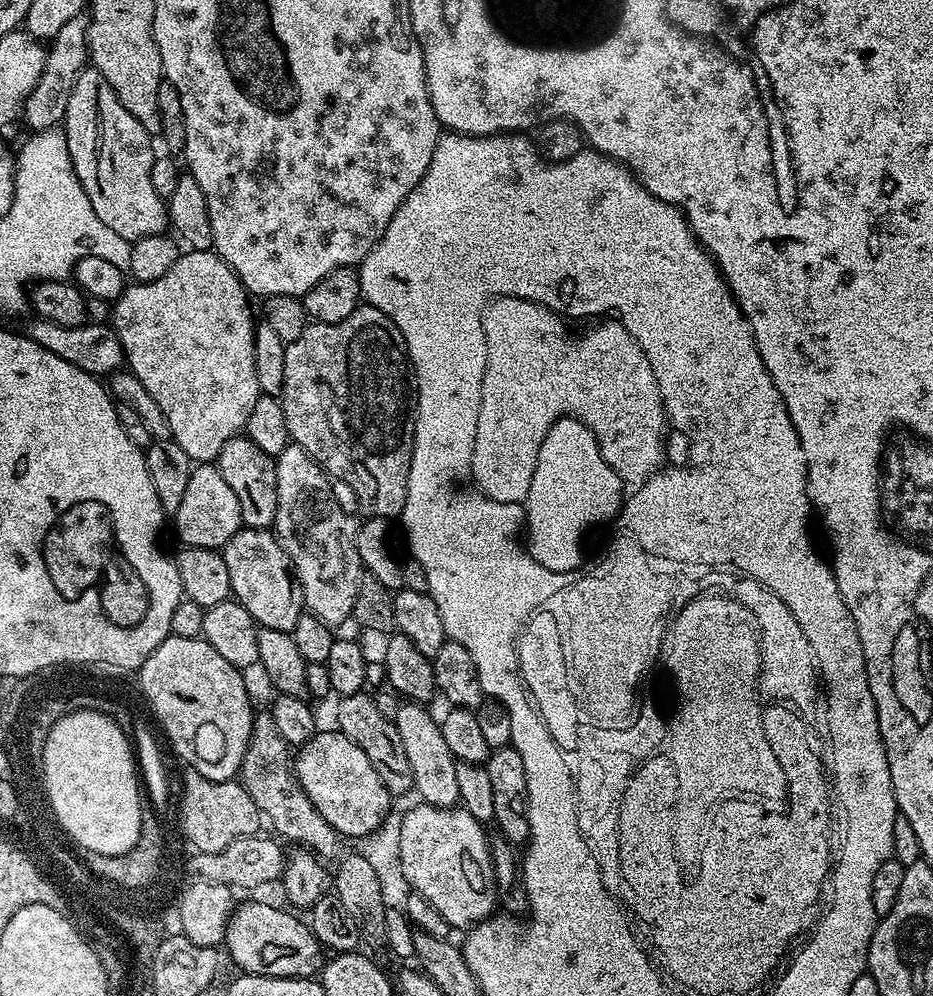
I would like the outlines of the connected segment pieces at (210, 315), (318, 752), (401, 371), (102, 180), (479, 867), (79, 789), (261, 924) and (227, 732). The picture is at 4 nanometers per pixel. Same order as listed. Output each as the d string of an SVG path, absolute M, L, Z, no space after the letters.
M188 250L181 254L178 262L174 262L174 266L170 266L170 270L166 270L166 274L162 274L162 278L154 278L154 282L145 284L129 283L125 287L124 293L112 304L110 327L124 347L127 371L135 374L138 382L142 382L142 386L146 386L150 398L154 398L154 402L158 402L162 414L166 414L166 422L170 422L171 440L178 446L182 446L182 450L186 450L188 457L195 463L215 461L222 448L226 446L226 442L230 442L230 438L244 432L246 422L250 418L251 412L254 411L254 402L258 402L258 398L262 395L258 386L258 374L254 374L254 334L257 321L252 320L251 302L253 303L244 284L236 277L232 267L221 256L216 255L215 251L193 252Z
M317 731L315 738L306 742L304 747L295 753L296 777L306 790L306 796L310 798L310 802L314 802L318 814L322 814L322 818L326 818L326 822L333 830L344 838L347 836L365 838L382 826L383 819L386 818L392 804L393 795L382 782L382 778L378 778L378 770L374 770L374 766L370 766L370 758L366 758L366 754L362 754L362 750L358 750L358 746L354 742L350 742L350 738L346 738L343 732L331 731Z
M361 303L360 307L354 310L354 314L350 314L350 318L342 318L342 322L308 323L306 330L302 330L302 334L298 338L294 338L294 342L286 344L286 362L282 369L282 390L278 399L286 414L286 430L291 443L302 446L302 450L306 450L306 454L310 454L333 481L341 480L356 495L356 504L364 511L365 517L399 517L406 506L406 490L410 482L410 458L412 457L414 426L416 425L416 398L414 395L414 369L408 357L406 342L402 338L402 330L398 330L398 326L394 326L394 322L389 316L382 314L382 310Z
M89 66L82 69L78 74L78 82L74 82L74 94L70 94L70 106L66 106L62 131L66 138L68 153L72 159L74 174L78 178L82 190L86 190L86 198L90 198L90 206L94 206L94 214L98 214L98 218L102 218L102 223L105 226L110 226L110 230L114 230L114 234L122 234L122 238L131 241L150 238L150 234L165 234L166 229L169 227L168 206L165 197L160 196L158 190L154 190L154 185L150 182L150 166L154 166L158 155L157 149L152 149L153 137L142 126L142 122L138 122L138 118L134 118L134 114L130 114L130 110L126 110L126 106L122 106L122 102L118 102L118 94L114 94L110 82L106 82L106 78L102 78L102 74L97 68Z
M413 803L412 808L402 818L401 834L401 866L411 891L430 898L442 918L453 928L467 929L469 926L481 924L493 915L498 908L498 893L490 836L487 836L485 825L480 824L466 809L456 806L436 808L433 804Z
M78 709L76 712L68 713L60 720L54 722L53 728L46 733L46 739L48 745L44 751L44 762L48 766L48 789L52 791L52 805L60 812L61 822L68 824L69 831L77 835L77 839L84 840L86 847L109 850L112 854L124 848L128 849L132 841L140 842L140 831L142 829L142 784L138 779L137 757L134 755L133 745L128 745L130 736L124 733L119 724L107 716L106 713L95 712L94 709Z
M248 900L245 904L237 903L233 907L224 935L224 944L232 955L233 962L240 967L241 973L303 980L315 977L323 969L326 952L312 933L311 927L305 921L303 924L295 916L295 911L284 908L263 904L260 900Z
M167 635L160 645L152 651L138 669L138 688L148 699L158 723L164 727L172 748L188 763L191 771L202 774L211 780L231 780L237 775L246 758L246 750L252 737L252 717L254 707L248 697L248 684L244 681L245 673L230 666L226 658L220 657L200 636L178 638Z

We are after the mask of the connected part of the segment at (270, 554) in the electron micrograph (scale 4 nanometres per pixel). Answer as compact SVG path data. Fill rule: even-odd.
M242 526L234 538L224 544L222 551L226 570L230 570L232 596L246 606L246 610L250 610L250 618L254 618L260 628L292 633L294 626L298 626L298 618L306 610L304 595L275 531Z

